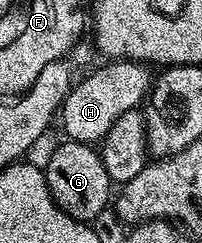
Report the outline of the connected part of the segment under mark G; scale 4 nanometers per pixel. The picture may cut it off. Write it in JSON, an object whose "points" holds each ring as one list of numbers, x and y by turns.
{"points":[[64,140,59,143,50,156,48,163,43,166,46,184,50,188,52,198,70,216,80,222,91,223,104,209,109,209,114,198,114,183,106,172,106,164,100,159,99,149,86,142]]}

